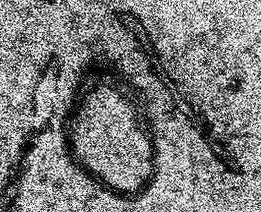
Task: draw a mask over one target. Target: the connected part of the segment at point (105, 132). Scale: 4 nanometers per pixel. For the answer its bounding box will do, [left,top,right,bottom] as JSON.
[67,85,153,195]

